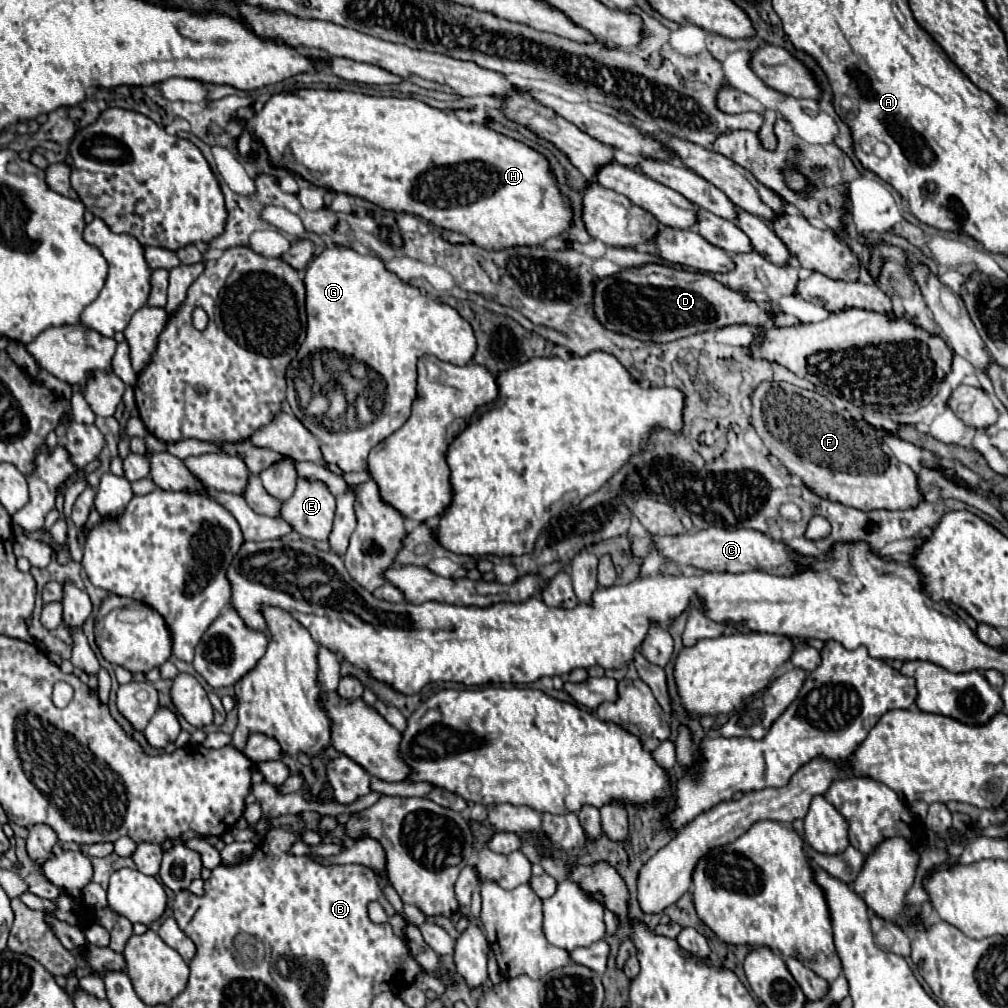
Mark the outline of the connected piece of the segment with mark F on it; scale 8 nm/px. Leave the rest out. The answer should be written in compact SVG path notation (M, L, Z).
M765 381L753 391L751 403L751 425L769 453L815 495L861 511L911 509L919 505L921 491L917 473L909 465L897 461L871 427L867 427L867 441L857 441L861 429L855 427L855 421L843 419L823 395L809 393L789 383Z

